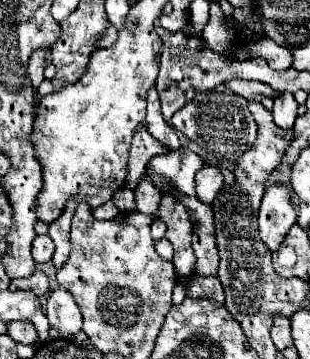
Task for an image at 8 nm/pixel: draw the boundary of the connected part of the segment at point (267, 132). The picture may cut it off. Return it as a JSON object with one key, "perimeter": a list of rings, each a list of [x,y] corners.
{"perimeter":[[[252,100],[248,102],[248,108],[258,124],[258,138],[254,150],[260,152],[260,164],[264,164],[264,172],[272,172],[282,162],[284,152],[292,142],[292,132],[278,128],[272,120],[272,112],[266,110],[260,102]]]}

